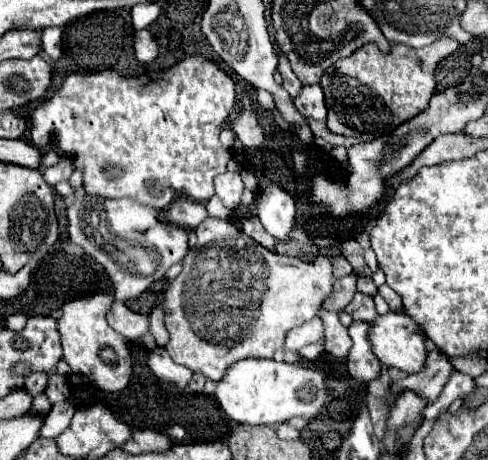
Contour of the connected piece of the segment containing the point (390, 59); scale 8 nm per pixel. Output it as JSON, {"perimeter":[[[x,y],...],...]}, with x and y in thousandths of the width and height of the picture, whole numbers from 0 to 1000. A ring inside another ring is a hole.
{"perimeter":[[[898,85],[865,107],[803,98],[795,115],[775,111],[770,93],[742,98],[717,124],[684,137],[656,172],[672,233],[672,280],[734,307],[762,307],[799,289],[877,228],[893,198],[889,154],[902,128],[930,115],[939,102],[930,85]],[[750,189],[762,198],[750,198]]]}

